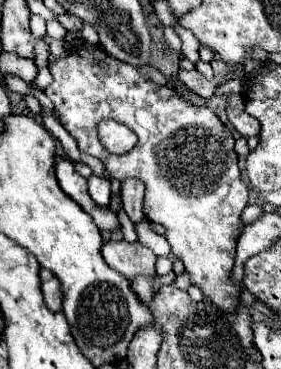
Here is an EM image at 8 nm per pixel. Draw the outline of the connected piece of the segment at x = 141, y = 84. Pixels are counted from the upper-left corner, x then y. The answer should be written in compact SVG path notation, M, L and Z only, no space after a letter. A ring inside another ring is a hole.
M82 42L66 56L54 60L48 68L54 82L44 90L44 94L52 100L62 126L76 138L80 150L100 158L112 178L138 178L146 184L144 214L148 220L166 228L166 240L172 246L172 254L184 262L184 270L190 274L192 284L200 286L204 300L216 304L220 310L234 310L238 304L240 286L230 282L230 272L234 266L236 242L244 228L240 222L240 212L248 204L248 186L240 180L232 132L206 106L194 106L178 96L162 100L158 96L158 84L140 74L136 66L106 54L98 44ZM104 118L114 118L128 126L138 136L138 144L126 154L110 154L100 144L98 136L92 138L92 130L96 130L96 124Z

